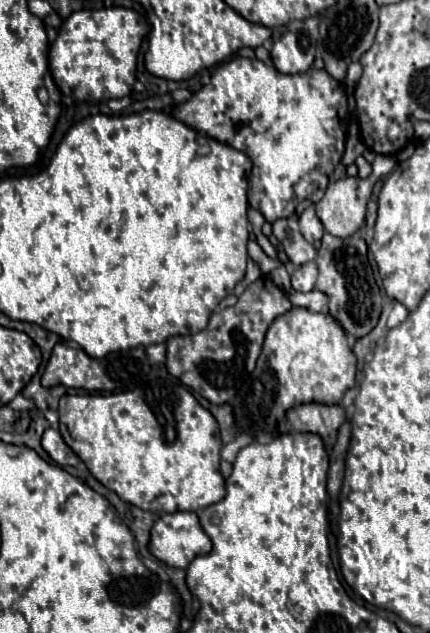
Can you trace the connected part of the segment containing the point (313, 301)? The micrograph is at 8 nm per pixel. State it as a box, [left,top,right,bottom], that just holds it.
[288,289,328,313]

